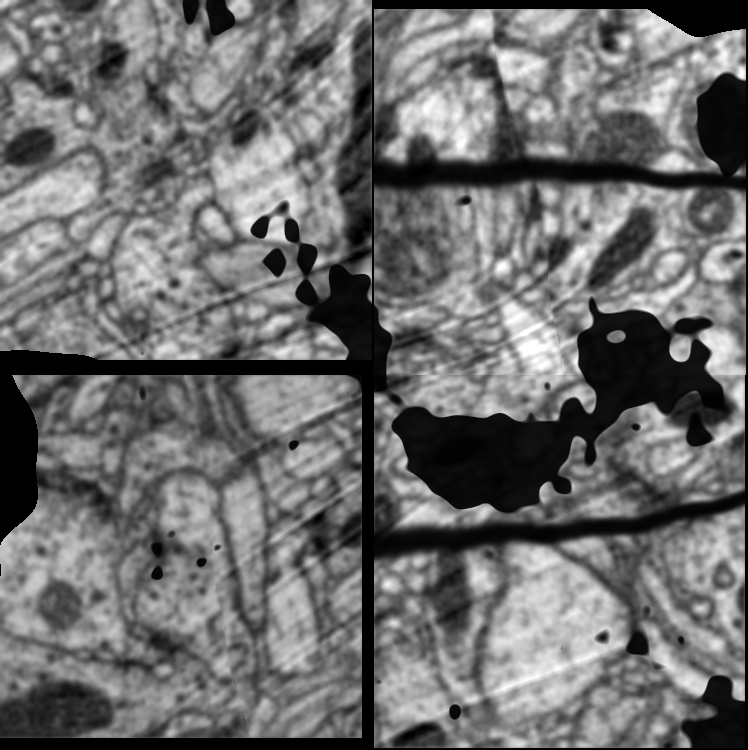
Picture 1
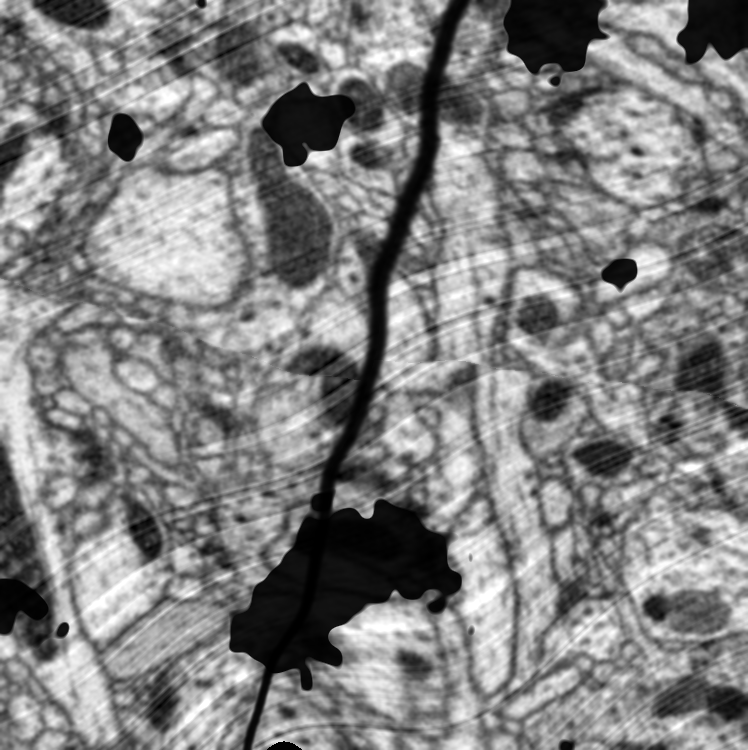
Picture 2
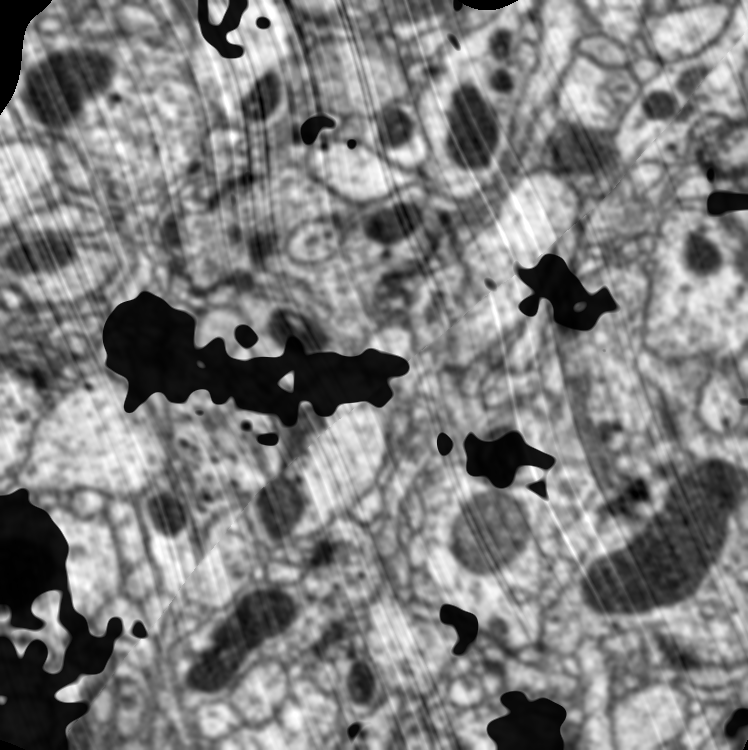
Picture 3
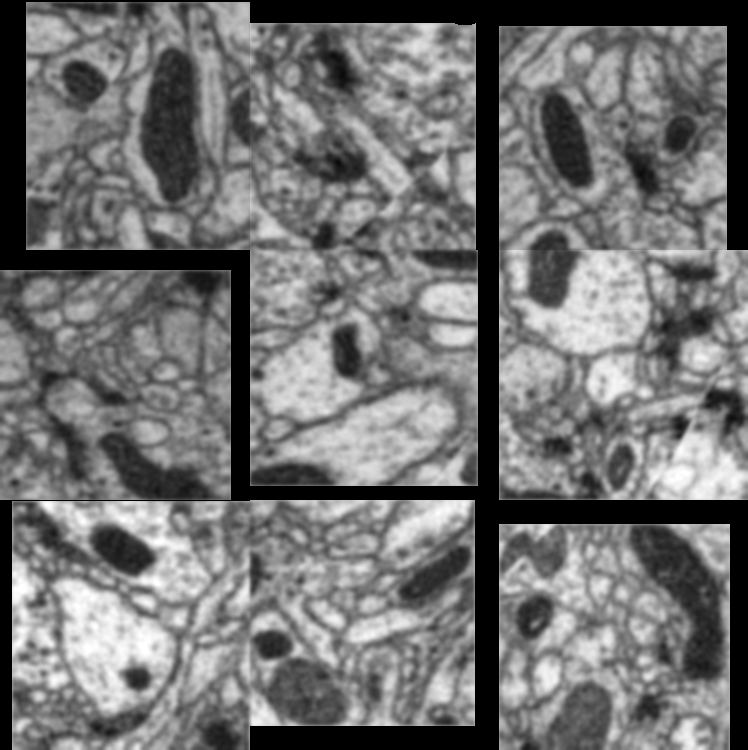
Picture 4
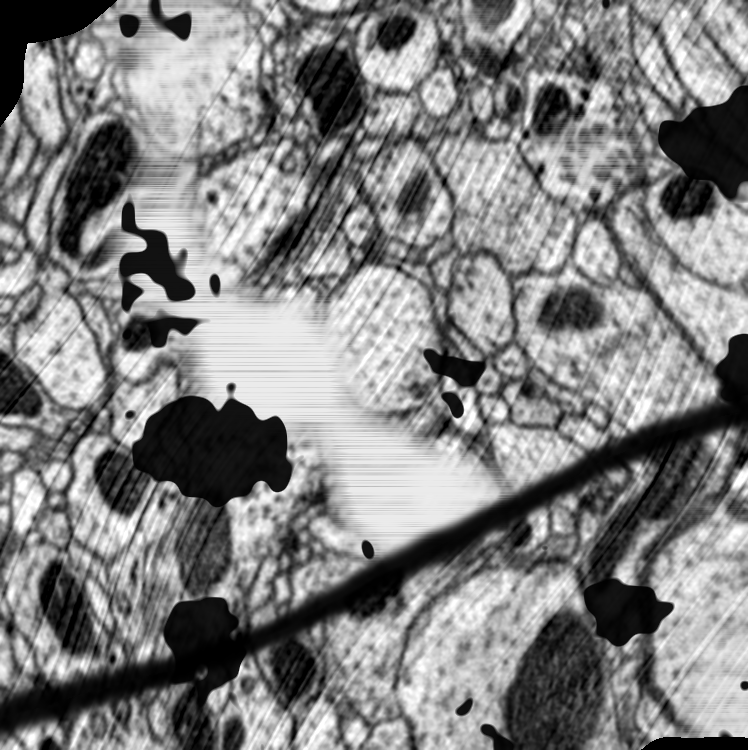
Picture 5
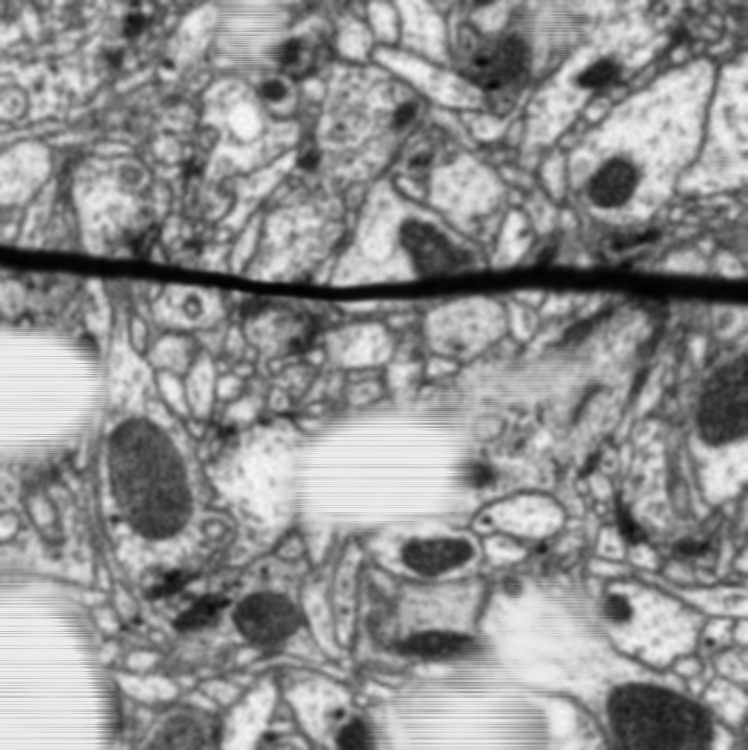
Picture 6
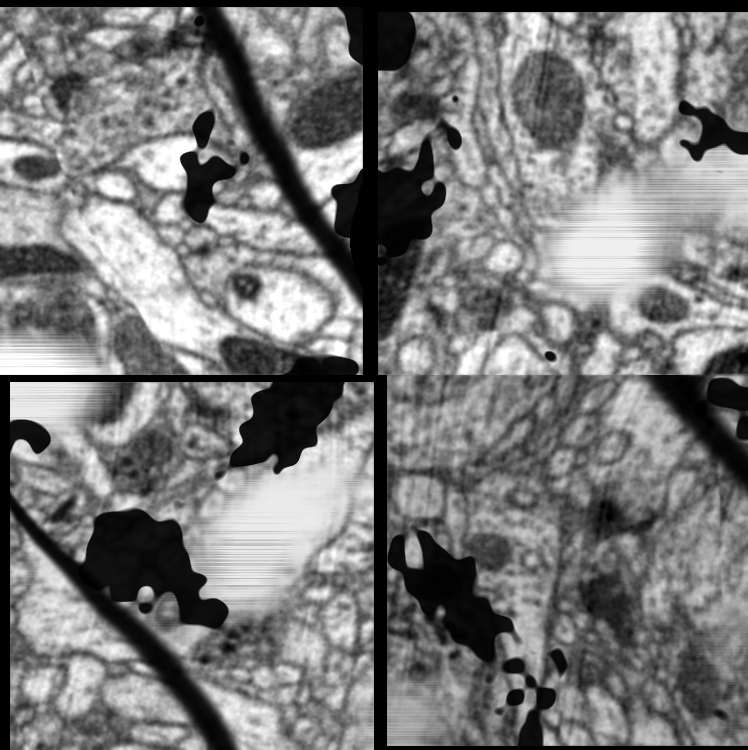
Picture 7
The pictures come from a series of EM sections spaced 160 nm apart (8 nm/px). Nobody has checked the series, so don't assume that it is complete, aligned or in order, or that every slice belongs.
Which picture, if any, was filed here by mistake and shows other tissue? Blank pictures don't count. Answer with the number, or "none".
5

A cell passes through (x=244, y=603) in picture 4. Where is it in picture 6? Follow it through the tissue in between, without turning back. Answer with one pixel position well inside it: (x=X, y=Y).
(x=441, y=87)

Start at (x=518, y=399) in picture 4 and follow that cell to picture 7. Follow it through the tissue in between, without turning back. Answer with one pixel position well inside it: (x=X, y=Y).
(x=134, y=697)

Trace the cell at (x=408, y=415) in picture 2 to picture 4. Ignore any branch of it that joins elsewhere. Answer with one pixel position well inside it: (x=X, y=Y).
(x=608, y=379)

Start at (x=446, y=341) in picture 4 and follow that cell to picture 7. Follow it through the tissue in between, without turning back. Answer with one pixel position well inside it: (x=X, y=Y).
(x=115, y=186)

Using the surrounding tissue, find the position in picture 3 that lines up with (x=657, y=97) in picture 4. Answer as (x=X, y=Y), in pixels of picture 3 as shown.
(x=321, y=729)

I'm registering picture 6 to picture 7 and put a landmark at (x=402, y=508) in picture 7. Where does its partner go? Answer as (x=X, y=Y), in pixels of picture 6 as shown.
(x=10, y=177)

